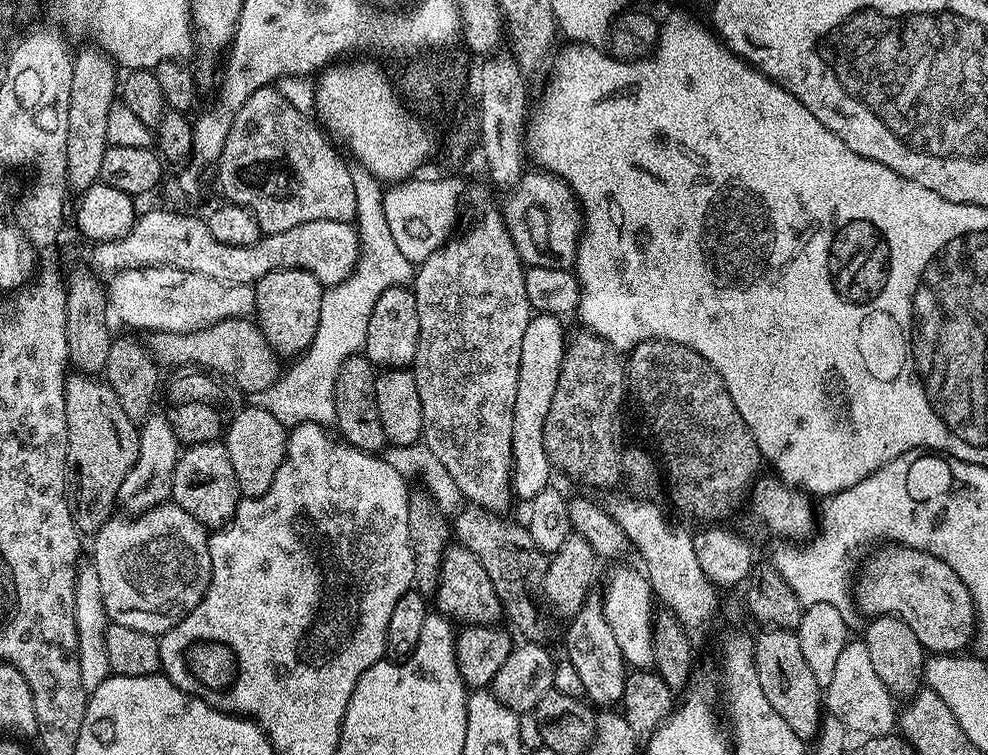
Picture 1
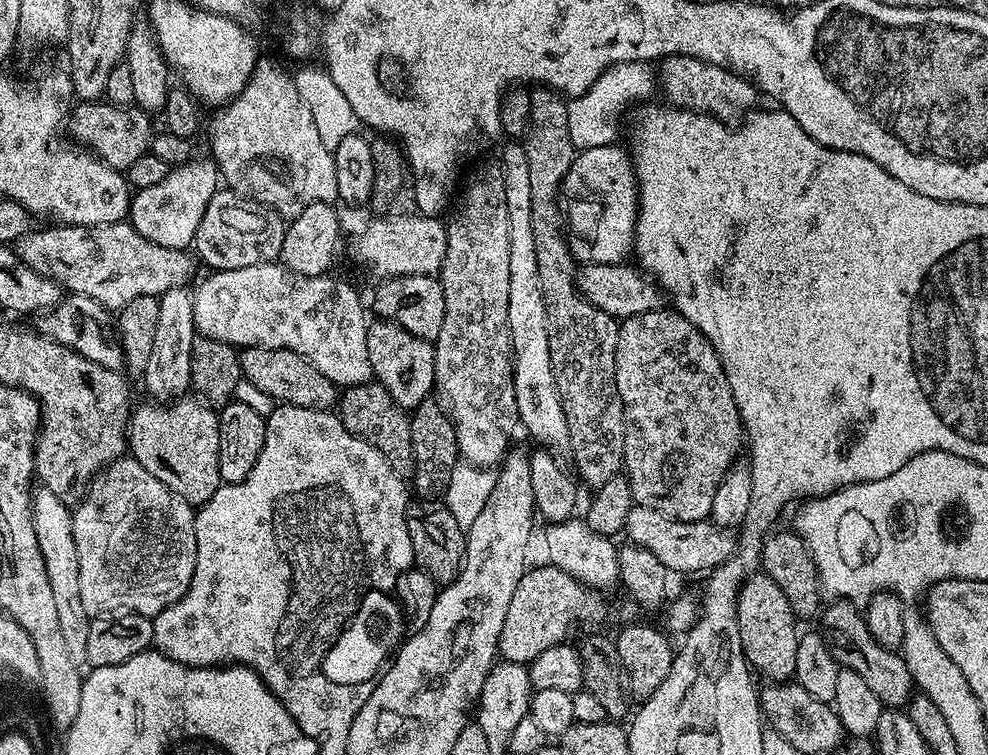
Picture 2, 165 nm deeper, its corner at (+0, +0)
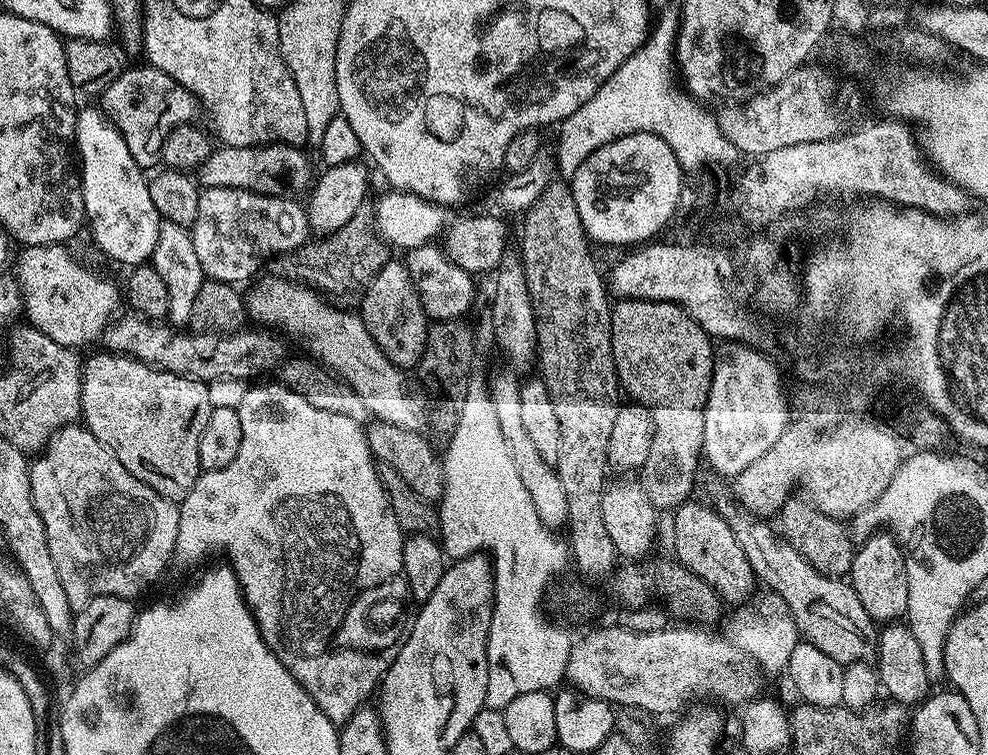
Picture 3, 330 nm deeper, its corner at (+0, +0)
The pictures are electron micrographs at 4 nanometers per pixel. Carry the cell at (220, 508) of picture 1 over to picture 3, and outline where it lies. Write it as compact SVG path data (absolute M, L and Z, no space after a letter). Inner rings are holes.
M97 350L82 364L82 398L80 414L83 427L98 438L109 450L146 486L150 486L167 500L179 502L194 486L202 471L198 462L198 442L202 439L202 430L210 422L213 408L210 406L210 390L203 380L189 376L179 376L173 372L162 372L148 364L118 352Z

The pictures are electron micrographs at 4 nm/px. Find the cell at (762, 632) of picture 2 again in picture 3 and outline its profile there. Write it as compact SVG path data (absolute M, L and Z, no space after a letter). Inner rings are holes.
M692 498L685 500L671 513L675 559L700 580L705 580L725 605L747 605L750 597L757 591L755 588L758 588L758 581L746 554L742 554L742 546L738 546L738 538L734 538L734 530L726 526L715 507L708 505L707 508L706 505L695 504L694 501Z

